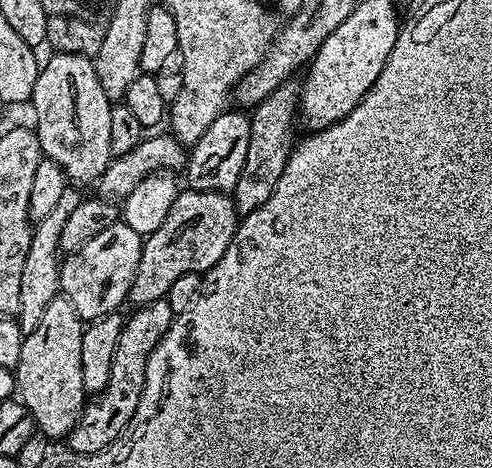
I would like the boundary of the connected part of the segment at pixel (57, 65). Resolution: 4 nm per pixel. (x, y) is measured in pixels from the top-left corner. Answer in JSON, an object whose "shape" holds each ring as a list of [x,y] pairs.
{"shape":[[[54,52],[51,60],[38,69],[36,86],[32,90],[29,103],[34,104],[33,127],[38,134],[38,145],[47,160],[56,162],[64,170],[67,181],[78,184],[93,185],[104,174],[111,162],[112,141],[112,101],[104,94],[104,86],[100,86],[100,78],[96,78],[96,70],[91,57],[80,54],[64,54]]]}

